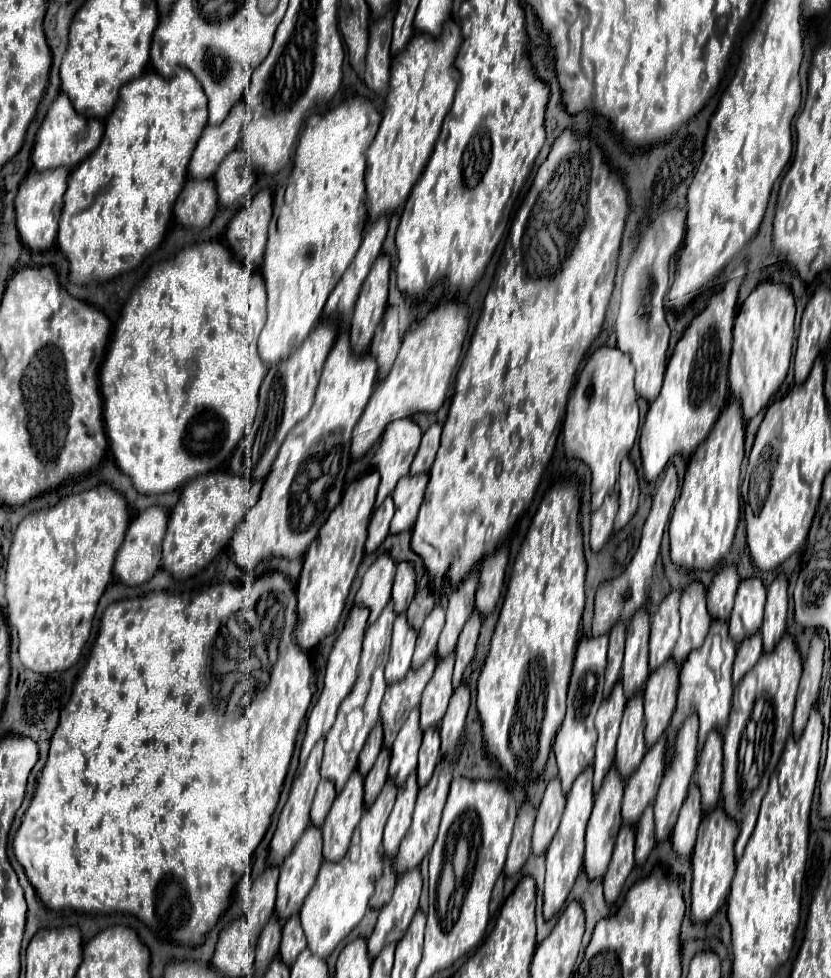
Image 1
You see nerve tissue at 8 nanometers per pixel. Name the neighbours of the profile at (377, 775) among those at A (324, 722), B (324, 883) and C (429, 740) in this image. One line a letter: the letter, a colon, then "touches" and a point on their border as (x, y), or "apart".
A: apart
B: touches (377, 794)
C: apart

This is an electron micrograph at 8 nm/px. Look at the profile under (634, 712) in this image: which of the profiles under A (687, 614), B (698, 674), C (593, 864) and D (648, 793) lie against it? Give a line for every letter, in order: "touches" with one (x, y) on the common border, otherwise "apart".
A: apart
B: apart
C: touches (618, 771)
D: touches (639, 764)

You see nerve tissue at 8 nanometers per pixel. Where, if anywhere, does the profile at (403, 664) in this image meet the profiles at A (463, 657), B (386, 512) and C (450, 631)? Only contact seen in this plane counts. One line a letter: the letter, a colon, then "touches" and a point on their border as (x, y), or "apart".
A: apart
B: apart
C: apart

